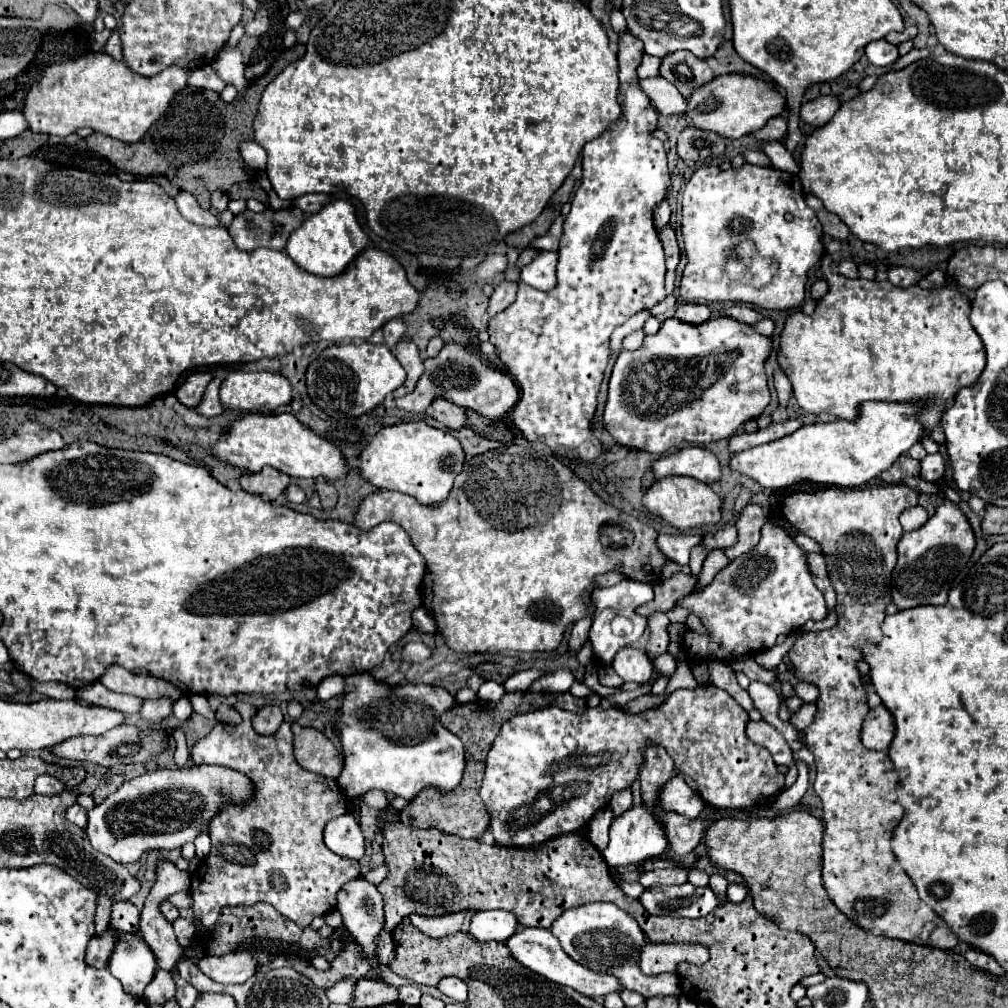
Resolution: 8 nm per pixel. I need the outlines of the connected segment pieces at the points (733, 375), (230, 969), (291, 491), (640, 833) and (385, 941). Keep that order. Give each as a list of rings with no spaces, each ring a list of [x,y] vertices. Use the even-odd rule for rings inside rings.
[[[674,317],[666,319],[658,333],[644,339],[638,351],[622,351],[616,359],[604,409],[604,427],[616,443],[654,455],[662,455],[682,441],[708,445],[726,439],[744,421],[760,417],[770,403],[764,373],[764,361],[770,349],[772,341],[768,337],[730,317],[712,317],[700,325],[682,323]]]
[[[236,951],[228,955],[210,955],[198,961],[204,975],[218,983],[246,983],[258,973],[258,961],[250,951]]]
[[[290,483],[290,487],[286,487],[286,499],[290,503],[304,503],[306,495],[304,495],[304,491],[296,483]]]
[[[640,803],[638,807],[624,811],[620,817],[612,821],[610,843],[606,851],[602,851],[602,855],[610,867],[622,867],[622,865],[642,863],[648,857],[658,857],[666,851],[666,847],[668,843],[666,843],[666,831],[662,831],[662,823],[654,819],[654,811],[646,811],[646,807],[642,807]]]
[[[382,930],[376,943],[379,962],[387,966],[396,956],[391,934]]]

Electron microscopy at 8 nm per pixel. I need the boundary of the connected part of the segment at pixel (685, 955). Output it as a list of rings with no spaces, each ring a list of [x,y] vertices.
[[[646,943],[642,947],[640,955],[640,965],[642,973],[646,975],[658,975],[672,971],[676,973],[676,965],[680,961],[690,961],[690,963],[704,963],[708,961],[708,951],[700,945],[656,945],[656,943]]]

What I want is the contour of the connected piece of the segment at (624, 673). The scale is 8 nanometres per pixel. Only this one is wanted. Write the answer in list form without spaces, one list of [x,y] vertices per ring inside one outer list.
[[[624,647],[622,651],[618,651],[612,667],[624,681],[648,683],[652,677],[652,661],[644,651],[634,647]]]

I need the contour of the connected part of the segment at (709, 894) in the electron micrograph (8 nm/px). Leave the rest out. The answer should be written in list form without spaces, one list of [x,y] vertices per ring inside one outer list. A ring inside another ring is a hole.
[[[692,883],[684,885],[656,885],[640,895],[640,903],[652,915],[670,915],[700,919],[724,903],[710,887],[696,887]]]

